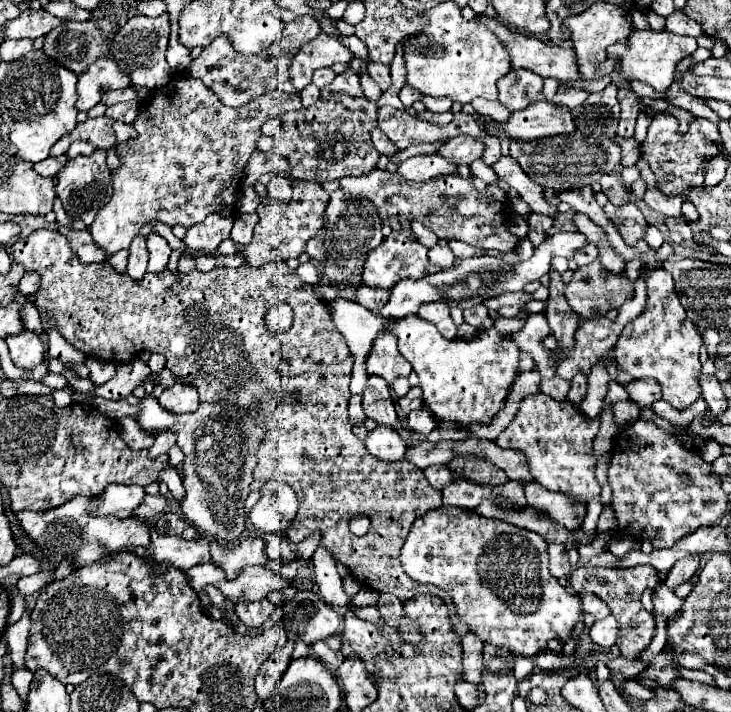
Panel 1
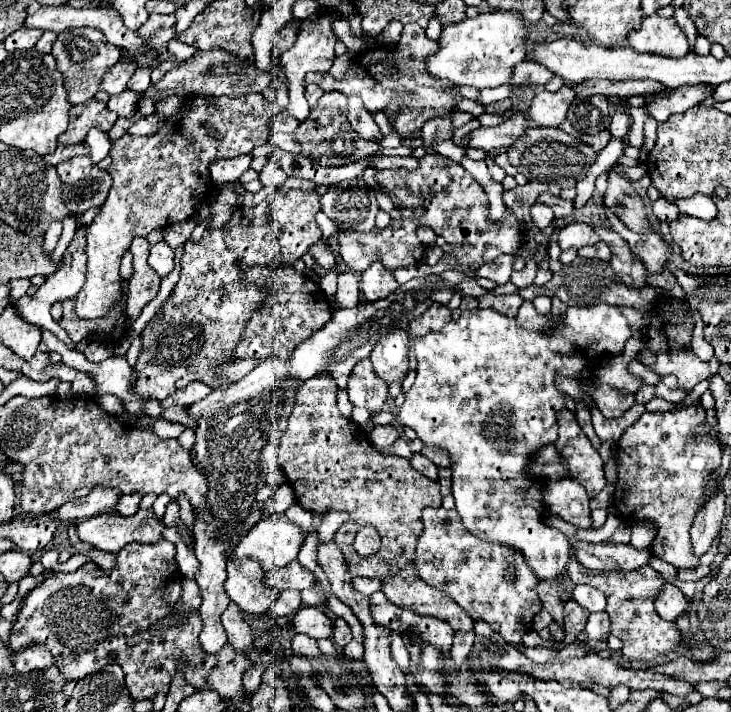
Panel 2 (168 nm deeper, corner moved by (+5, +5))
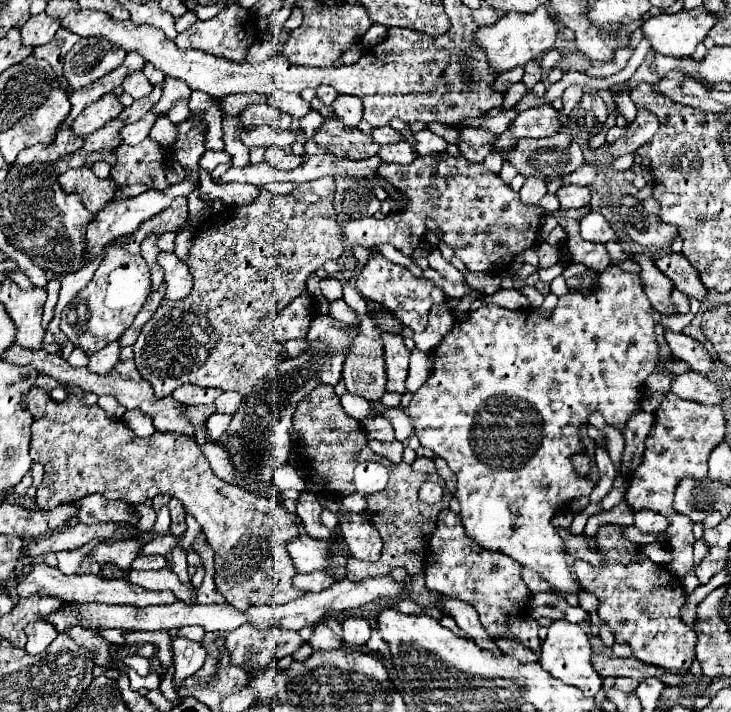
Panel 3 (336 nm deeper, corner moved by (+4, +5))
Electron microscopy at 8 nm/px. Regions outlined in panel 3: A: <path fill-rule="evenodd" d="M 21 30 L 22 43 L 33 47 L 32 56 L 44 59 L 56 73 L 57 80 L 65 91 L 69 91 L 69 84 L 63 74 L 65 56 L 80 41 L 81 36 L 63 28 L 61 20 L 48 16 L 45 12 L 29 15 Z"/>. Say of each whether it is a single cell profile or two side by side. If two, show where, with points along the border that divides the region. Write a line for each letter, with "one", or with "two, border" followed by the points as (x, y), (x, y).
A: two, border (61, 26), (46, 43), (33, 47)

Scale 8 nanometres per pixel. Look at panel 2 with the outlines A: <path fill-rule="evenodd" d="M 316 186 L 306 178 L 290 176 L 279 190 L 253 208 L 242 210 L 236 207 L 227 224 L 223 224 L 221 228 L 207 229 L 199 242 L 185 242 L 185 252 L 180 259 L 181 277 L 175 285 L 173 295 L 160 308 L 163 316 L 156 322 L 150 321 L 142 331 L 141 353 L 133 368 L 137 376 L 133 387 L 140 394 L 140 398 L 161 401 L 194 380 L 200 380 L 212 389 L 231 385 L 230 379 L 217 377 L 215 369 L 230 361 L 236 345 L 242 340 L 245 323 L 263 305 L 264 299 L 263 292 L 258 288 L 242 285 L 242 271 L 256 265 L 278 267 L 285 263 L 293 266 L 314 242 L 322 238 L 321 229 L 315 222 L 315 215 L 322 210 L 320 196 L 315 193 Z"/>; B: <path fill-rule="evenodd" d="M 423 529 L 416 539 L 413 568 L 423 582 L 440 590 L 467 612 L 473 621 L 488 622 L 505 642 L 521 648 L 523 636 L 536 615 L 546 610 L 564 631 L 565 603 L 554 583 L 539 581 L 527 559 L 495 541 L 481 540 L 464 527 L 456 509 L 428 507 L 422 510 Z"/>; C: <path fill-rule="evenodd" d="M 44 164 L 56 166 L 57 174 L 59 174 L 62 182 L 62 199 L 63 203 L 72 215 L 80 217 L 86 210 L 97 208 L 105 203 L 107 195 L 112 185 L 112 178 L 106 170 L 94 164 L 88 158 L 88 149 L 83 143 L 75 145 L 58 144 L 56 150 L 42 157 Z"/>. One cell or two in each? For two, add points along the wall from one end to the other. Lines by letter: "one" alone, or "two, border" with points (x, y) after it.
A: one
B: two, border (539, 581), (535, 587), (535, 593), (543, 608)
C: two, border (87, 155), (77, 154), (61, 161), (56, 167)

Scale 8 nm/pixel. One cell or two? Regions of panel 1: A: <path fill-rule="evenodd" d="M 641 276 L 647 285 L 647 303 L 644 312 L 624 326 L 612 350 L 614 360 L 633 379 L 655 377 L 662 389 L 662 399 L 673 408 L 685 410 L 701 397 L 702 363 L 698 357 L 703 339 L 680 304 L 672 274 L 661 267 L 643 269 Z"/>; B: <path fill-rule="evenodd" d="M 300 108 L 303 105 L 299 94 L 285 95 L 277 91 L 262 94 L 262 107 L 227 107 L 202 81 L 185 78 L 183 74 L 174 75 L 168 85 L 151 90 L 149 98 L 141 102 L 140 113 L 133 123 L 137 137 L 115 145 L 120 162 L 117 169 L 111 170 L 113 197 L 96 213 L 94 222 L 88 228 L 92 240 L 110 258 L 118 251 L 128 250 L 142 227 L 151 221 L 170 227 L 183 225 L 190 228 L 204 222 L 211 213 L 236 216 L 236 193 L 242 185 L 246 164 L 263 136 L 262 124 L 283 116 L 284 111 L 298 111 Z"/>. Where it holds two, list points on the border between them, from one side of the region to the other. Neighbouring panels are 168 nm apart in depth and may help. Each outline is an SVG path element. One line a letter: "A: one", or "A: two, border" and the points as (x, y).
A: one
B: one

